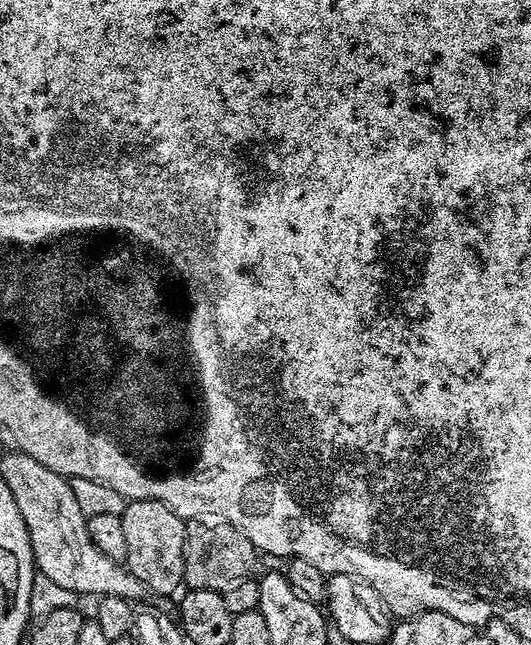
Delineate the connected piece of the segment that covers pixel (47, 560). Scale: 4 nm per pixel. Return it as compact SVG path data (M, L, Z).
M20 512L20 521L26 522L28 541L32 547L32 559L37 573L52 579L58 586L75 592L81 597L92 595L121 596L133 602L146 596L146 589L123 563L111 560L90 538L88 522L60 522L58 512Z

